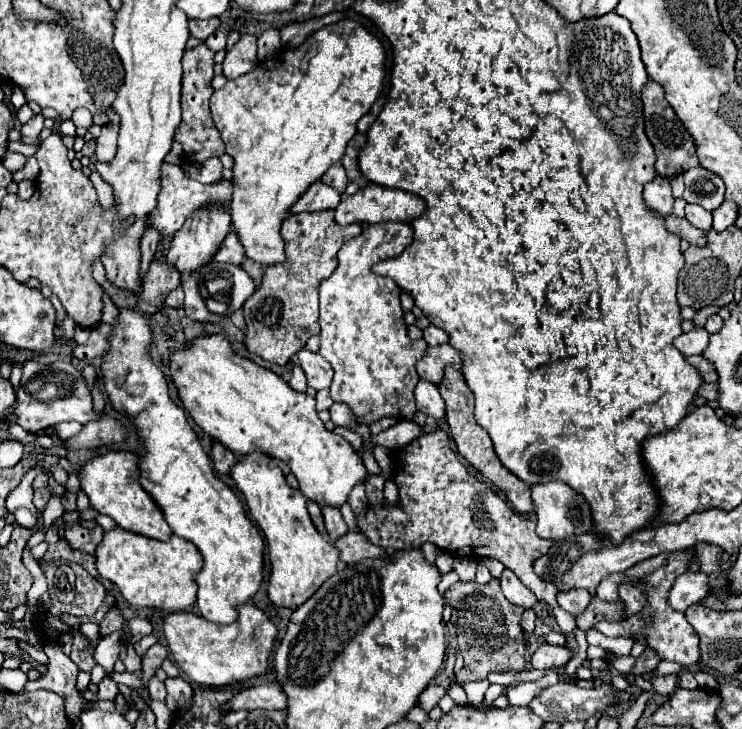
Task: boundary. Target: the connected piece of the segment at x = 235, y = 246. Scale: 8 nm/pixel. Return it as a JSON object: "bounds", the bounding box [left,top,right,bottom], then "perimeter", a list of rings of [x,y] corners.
{"bounds":[214,232,244,266],"perimeter":[[[230,232],[230,234],[224,238],[224,242],[220,244],[214,260],[216,260],[216,262],[222,262],[222,264],[226,264],[226,262],[228,262],[228,264],[238,264],[238,266],[244,262],[244,248],[242,248],[242,244],[238,242],[238,236],[236,236],[234,232]]]}

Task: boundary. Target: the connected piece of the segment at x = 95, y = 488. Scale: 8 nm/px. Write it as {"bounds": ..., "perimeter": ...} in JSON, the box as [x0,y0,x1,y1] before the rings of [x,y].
{"bounds":[78,452,172,540],"perimeter":[[[108,452],[104,456],[96,456],[78,470],[80,488],[90,500],[90,506],[110,516],[120,528],[128,532],[136,532],[148,538],[166,540],[172,536],[172,530],[162,520],[162,514],[152,498],[148,498],[146,490],[138,482],[138,456],[132,452]]]}

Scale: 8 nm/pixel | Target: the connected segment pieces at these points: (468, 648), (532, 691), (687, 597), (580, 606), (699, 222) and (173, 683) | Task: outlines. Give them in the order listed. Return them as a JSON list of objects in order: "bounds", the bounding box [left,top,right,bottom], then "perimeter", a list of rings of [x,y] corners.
[{"bounds":[444,578,524,682],"perimeter":[[[496,578],[488,584],[476,582],[456,582],[444,592],[446,604],[452,602],[452,618],[450,622],[456,628],[460,654],[464,658],[464,668],[456,674],[458,682],[476,682],[484,680],[490,672],[506,672],[506,670],[524,670],[524,630],[520,628],[520,618],[524,608],[510,604]]]},{"bounds":[506,670,558,706],"perimeter":[[[550,670],[536,682],[525,682],[512,684],[506,688],[506,698],[510,706],[528,706],[532,698],[539,694],[544,688],[552,686],[558,682],[558,674]]]},{"bounds":[668,572,710,610],"perimeter":[[[686,572],[676,578],[668,596],[668,604],[674,610],[686,610],[688,606],[700,602],[708,592],[710,582],[704,572]]]},{"bounds":[556,590,590,614],"perimeter":[[[568,590],[568,592],[558,592],[556,596],[558,606],[562,606],[570,614],[580,614],[586,610],[590,604],[590,594],[586,590]]]},{"bounds":[686,204,712,232],"perimeter":[[[686,204],[686,220],[688,220],[692,226],[696,226],[696,228],[708,232],[710,226],[712,226],[712,212],[704,210],[702,206]]]},{"bounds":[166,678,192,710],"perimeter":[[[166,678],[166,706],[174,710],[188,710],[192,706],[192,688],[184,678]]]}]

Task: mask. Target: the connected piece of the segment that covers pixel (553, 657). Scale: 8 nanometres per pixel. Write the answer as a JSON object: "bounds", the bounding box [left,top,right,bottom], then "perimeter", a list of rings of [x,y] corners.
{"bounds":[530,644,572,670],"perimeter":[[[542,644],[530,658],[532,666],[538,670],[560,670],[564,668],[564,664],[572,658],[572,652],[566,646],[550,646],[550,644]]]}

